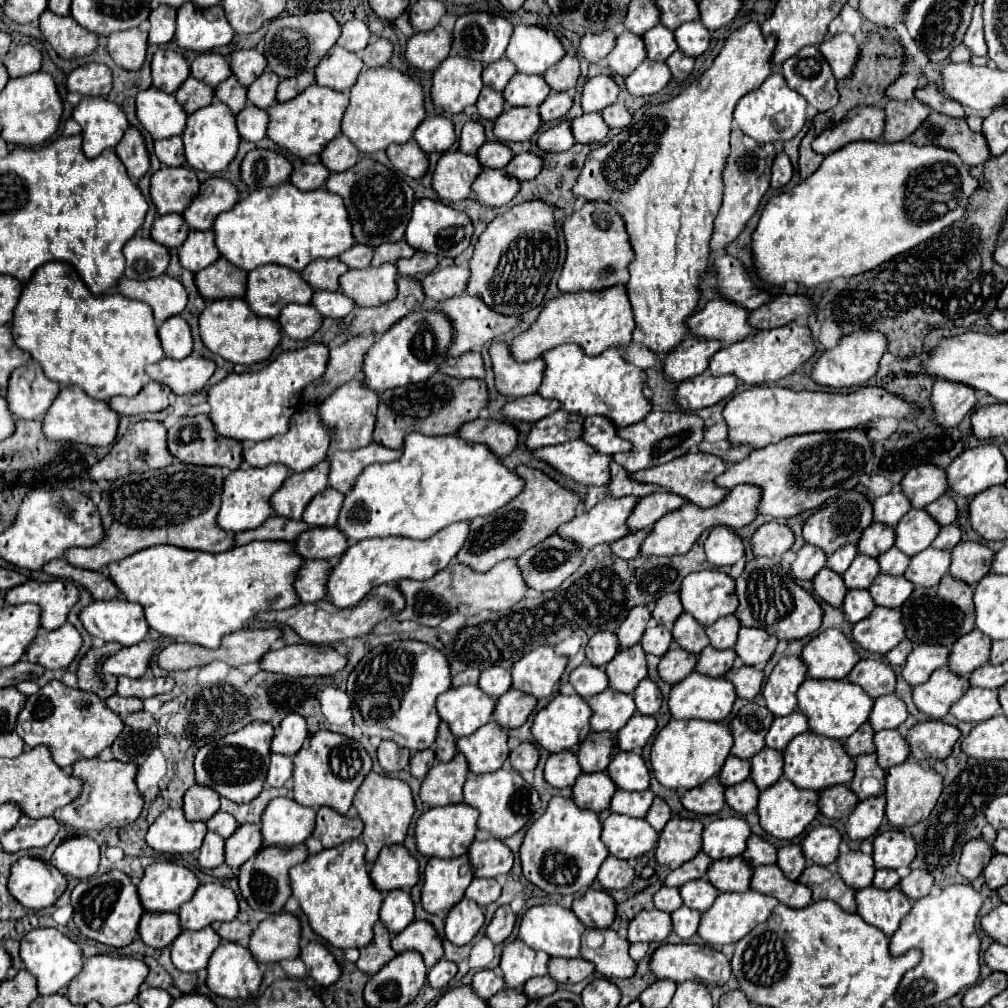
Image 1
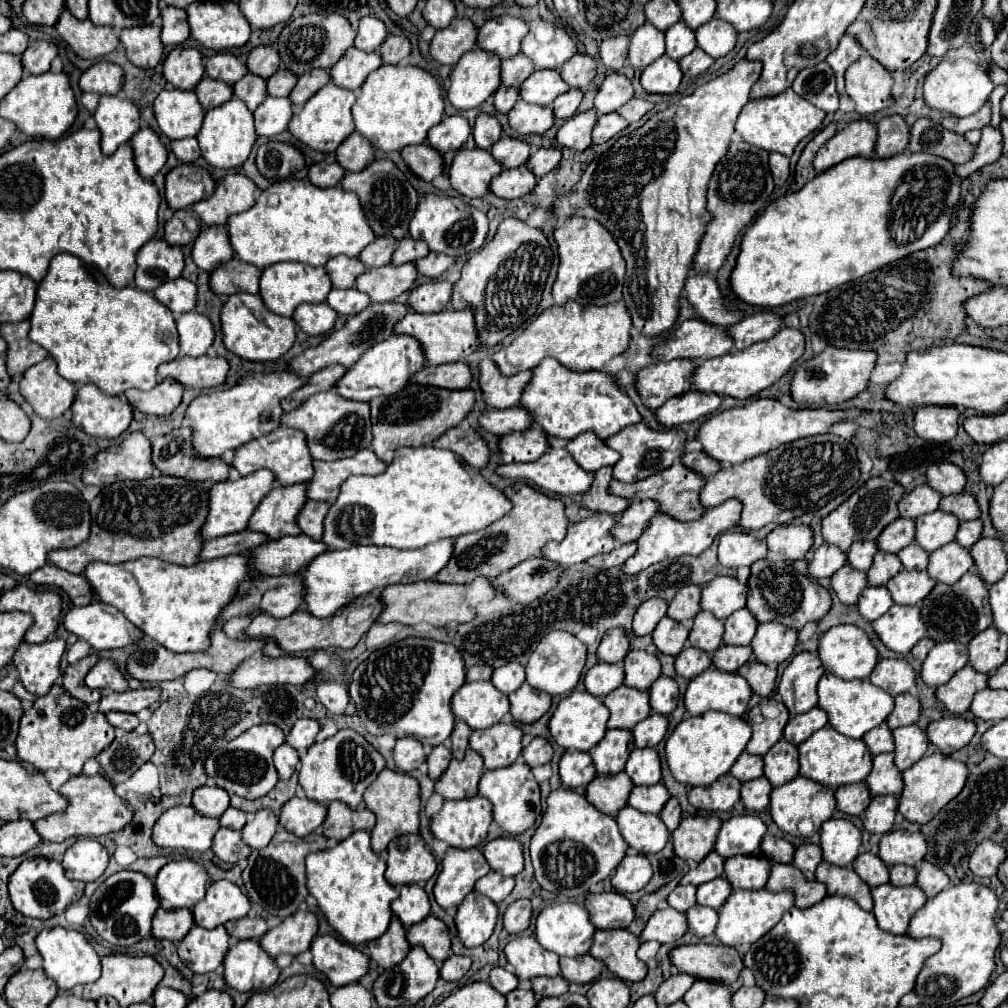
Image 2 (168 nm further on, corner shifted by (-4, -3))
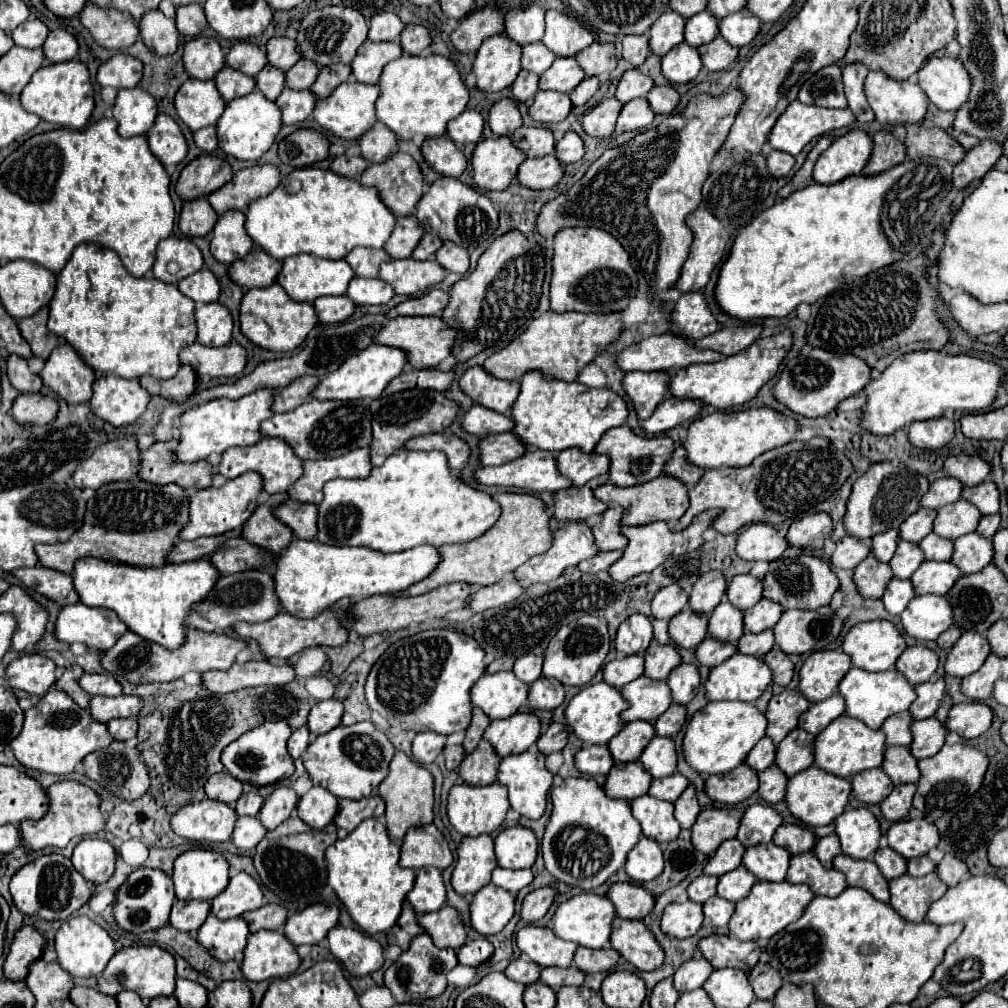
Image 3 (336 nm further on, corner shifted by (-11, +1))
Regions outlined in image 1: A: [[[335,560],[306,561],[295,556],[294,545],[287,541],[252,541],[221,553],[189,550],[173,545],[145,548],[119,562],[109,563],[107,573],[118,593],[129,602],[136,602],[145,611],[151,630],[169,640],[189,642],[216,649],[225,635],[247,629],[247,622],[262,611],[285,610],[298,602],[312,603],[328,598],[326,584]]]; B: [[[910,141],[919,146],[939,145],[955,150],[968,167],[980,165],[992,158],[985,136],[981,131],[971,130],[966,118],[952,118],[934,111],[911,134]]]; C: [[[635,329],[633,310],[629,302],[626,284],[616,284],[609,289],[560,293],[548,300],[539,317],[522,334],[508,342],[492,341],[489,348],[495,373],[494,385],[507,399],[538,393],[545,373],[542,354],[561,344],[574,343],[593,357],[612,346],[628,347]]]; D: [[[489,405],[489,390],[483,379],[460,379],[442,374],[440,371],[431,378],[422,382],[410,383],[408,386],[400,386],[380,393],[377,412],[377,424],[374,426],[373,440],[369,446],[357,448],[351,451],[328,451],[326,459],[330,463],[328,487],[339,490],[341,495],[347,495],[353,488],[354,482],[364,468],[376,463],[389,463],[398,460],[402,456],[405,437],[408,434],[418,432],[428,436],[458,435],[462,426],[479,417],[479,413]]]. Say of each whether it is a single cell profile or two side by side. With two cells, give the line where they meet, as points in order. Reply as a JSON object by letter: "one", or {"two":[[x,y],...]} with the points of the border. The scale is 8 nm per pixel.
{"A":{"two":[[305,560],[293,578],[293,589],[299,601]]},"B":"one","C":{"two":[[510,343],[511,353],[519,361],[526,361],[537,356],[541,357]]},"D":{"two":[[374,441],[387,447],[401,450]]}}

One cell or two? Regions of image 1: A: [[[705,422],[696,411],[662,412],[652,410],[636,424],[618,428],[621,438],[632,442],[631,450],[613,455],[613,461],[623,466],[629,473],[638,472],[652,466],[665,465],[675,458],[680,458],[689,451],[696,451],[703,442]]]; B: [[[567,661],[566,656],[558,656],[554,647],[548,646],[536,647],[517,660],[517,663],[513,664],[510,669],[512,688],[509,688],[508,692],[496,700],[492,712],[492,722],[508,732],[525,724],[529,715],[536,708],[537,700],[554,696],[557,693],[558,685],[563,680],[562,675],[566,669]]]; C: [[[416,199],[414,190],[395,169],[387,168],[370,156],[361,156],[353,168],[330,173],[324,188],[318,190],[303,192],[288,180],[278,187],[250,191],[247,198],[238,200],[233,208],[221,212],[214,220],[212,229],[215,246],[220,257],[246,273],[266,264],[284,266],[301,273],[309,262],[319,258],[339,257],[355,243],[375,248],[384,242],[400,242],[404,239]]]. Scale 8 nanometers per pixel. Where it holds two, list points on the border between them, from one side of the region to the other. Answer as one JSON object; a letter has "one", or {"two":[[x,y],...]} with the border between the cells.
{"A":"one","B":{"two":[[512,688],[515,687],[537,699]]},"C":{"two":[[323,189],[341,198],[346,210],[351,235],[356,242]]}}

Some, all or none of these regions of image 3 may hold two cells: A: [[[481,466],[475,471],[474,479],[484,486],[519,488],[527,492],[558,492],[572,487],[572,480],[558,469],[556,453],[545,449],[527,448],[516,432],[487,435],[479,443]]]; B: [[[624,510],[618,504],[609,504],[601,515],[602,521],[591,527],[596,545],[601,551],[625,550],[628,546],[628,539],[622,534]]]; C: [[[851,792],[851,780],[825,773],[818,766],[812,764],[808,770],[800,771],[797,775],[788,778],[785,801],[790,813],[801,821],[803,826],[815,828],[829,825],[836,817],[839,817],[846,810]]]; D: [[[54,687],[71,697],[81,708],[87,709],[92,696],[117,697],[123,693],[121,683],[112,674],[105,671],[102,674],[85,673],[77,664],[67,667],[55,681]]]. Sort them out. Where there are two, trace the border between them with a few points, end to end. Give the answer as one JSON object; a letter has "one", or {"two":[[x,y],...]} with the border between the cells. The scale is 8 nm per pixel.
{"A":{"two":[[527,448],[523,455],[508,462],[481,466]]},"B":"one","C":"one","D":{"two":[[85,673],[79,678],[78,683],[91,696]]}}

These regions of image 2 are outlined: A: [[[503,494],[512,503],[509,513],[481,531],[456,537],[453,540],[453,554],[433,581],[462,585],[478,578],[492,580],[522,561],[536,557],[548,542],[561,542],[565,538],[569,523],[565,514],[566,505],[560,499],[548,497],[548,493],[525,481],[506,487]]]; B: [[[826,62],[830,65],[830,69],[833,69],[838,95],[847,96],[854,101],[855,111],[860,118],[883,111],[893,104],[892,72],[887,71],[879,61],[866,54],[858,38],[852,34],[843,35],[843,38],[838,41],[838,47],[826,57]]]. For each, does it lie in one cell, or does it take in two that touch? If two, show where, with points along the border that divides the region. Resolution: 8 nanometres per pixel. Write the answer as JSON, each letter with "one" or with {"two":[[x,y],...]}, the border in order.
{"A":"one","B":{"two":[[865,54],[860,56],[844,72],[843,79],[846,95]]}}

